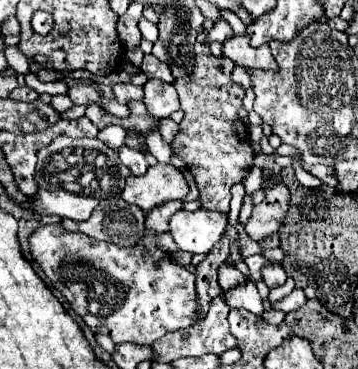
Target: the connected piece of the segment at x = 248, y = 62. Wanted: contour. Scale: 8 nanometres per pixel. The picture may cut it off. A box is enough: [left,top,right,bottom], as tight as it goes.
[222,35,276,71]

